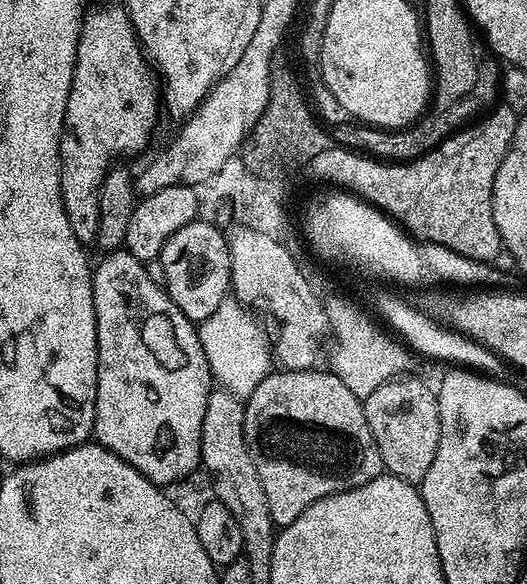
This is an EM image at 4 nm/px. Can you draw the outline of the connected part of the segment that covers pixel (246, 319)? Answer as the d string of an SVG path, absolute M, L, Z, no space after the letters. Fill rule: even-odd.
M227 297L221 302L219 309L215 309L215 313L211 313L211 317L207 317L197 327L197 336L216 386L220 390L231 392L236 399L242 401L255 393L255 385L259 385L259 381L269 375L275 363L271 339L265 336L256 317L258 318L246 304Z

